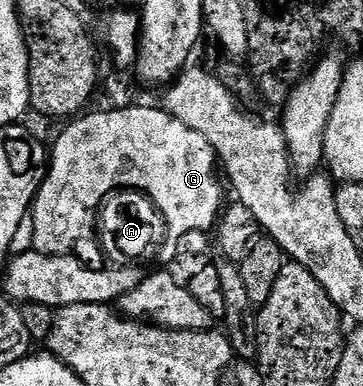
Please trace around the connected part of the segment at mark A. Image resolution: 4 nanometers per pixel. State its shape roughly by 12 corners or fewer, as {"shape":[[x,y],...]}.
{"shape":[[113,192],[97,213],[109,263],[159,255],[166,223],[147,193]]}

